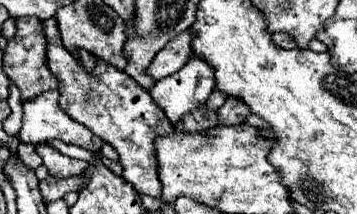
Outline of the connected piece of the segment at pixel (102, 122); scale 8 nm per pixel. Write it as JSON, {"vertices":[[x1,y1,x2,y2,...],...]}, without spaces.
{"vertices":[[54,16,42,22,42,30,46,36,46,62,58,80,60,108,104,142,114,146,120,156,120,164,124,168,122,178,126,182,130,182,138,192,158,198,160,180,156,172,154,138,174,132,172,124,166,120,166,114,162,114,162,110,152,102,150,94,142,90,142,86,138,86,138,82,134,82,134,78,130,78,126,72,92,58,92,54,86,54,86,50,78,50,78,54,66,50,66,46,62,46]]}

